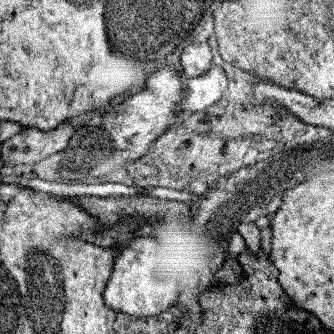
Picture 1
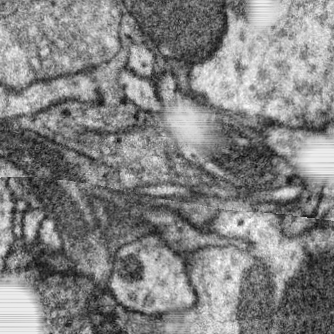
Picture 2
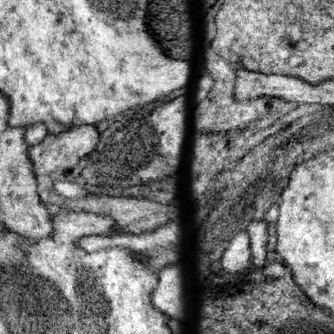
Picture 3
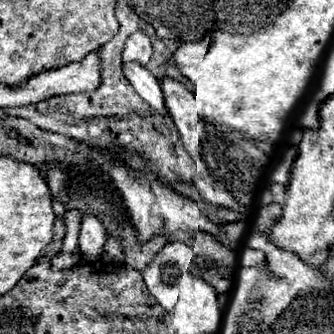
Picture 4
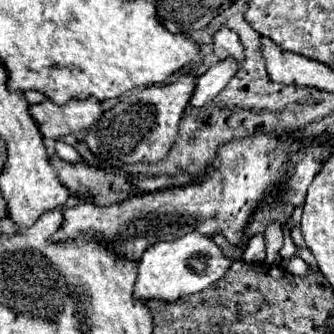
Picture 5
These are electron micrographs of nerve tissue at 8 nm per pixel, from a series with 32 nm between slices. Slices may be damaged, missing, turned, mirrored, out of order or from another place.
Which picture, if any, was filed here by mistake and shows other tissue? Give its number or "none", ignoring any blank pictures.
none

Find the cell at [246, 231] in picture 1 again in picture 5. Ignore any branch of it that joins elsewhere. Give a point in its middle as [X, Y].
[290, 249]

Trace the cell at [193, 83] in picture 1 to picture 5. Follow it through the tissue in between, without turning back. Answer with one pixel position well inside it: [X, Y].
[211, 83]

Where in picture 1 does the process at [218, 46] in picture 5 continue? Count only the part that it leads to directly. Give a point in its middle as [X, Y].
[196, 59]

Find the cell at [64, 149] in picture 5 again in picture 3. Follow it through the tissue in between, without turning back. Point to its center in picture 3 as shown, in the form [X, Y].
[67, 190]

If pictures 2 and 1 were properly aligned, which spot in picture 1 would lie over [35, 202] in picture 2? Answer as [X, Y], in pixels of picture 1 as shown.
[248, 218]

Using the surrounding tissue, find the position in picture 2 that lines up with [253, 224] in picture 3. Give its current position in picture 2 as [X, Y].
[39, 213]

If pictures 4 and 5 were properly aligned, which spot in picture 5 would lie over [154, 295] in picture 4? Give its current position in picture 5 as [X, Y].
[213, 280]

